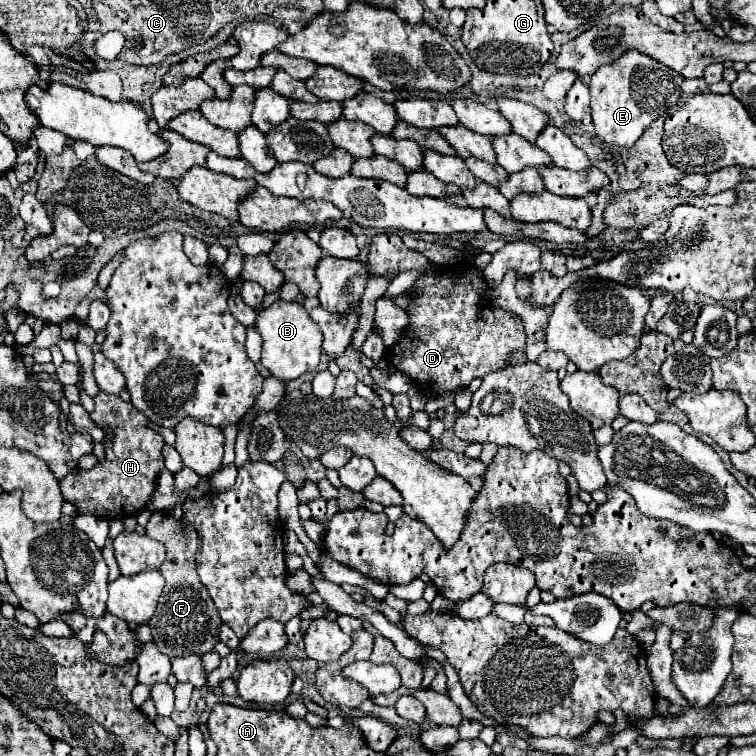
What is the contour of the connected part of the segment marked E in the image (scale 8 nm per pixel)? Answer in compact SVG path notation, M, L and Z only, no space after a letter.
M628 51L620 59L598 67L590 77L590 107L596 135L604 143L632 147L654 119L678 103L682 81L676 71L640 51Z

